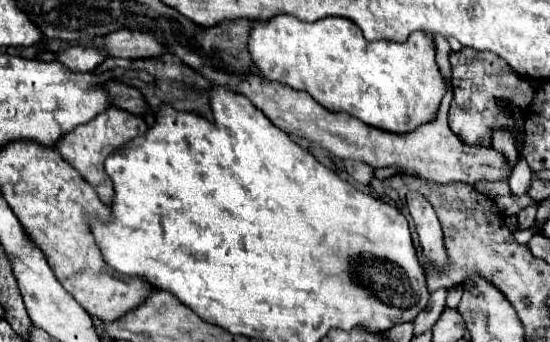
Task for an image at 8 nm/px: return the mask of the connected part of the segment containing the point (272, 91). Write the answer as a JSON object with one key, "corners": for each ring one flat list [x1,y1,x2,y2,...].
{"corners":[[434,35,436,44,436,61,441,73,448,82,447,91,441,101,438,118,418,126,414,132,408,134,394,134,386,132,374,126,364,124,362,120,346,114,346,112,330,112,322,108,310,94,292,90,278,82,266,82,258,74,250,74,242,86,238,86,238,94,244,94,252,100,258,110,262,110,280,130,292,132,294,136,302,136,310,142,316,142,330,154,338,158,350,158,370,164,372,168,386,168,394,166,404,172,410,172,414,176,426,178,436,184,446,182,464,182,474,184,478,180,506,180,510,176,508,164,500,152,494,148,482,148,482,146,470,146,464,144,448,126,448,112,453,99,453,87,451,83,451,65,449,53,451,52,448,41,440,35]]}

